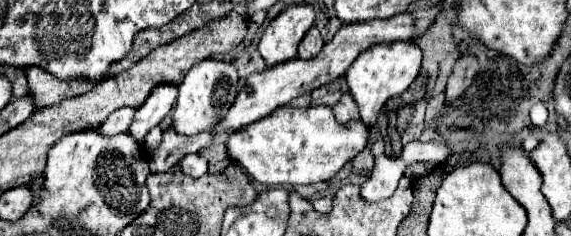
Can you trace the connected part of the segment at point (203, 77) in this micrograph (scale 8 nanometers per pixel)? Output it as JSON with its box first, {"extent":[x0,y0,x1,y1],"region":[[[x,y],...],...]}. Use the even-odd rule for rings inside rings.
{"extent":[173,59,237,135],"region":[[[205,59],[189,69],[185,79],[179,85],[179,97],[173,109],[173,127],[181,135],[197,135],[211,129],[221,121],[237,97],[237,67],[233,61],[223,59]]]}

